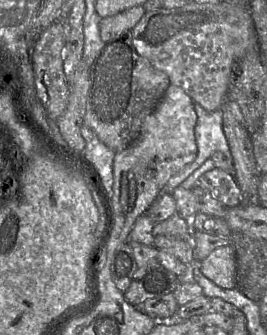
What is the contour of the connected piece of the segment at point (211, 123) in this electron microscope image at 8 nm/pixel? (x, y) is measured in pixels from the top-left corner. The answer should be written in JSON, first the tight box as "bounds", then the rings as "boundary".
{"bounds":[161,103,233,194],"boundary":[[[194,103],[197,114],[197,122],[194,129],[197,145],[197,155],[193,162],[172,176],[161,194],[172,194],[173,190],[198,169],[207,159],[211,158],[216,151],[222,152],[227,160],[233,160],[228,141],[223,131],[223,111],[218,109],[213,112],[206,111],[200,104]]]}

